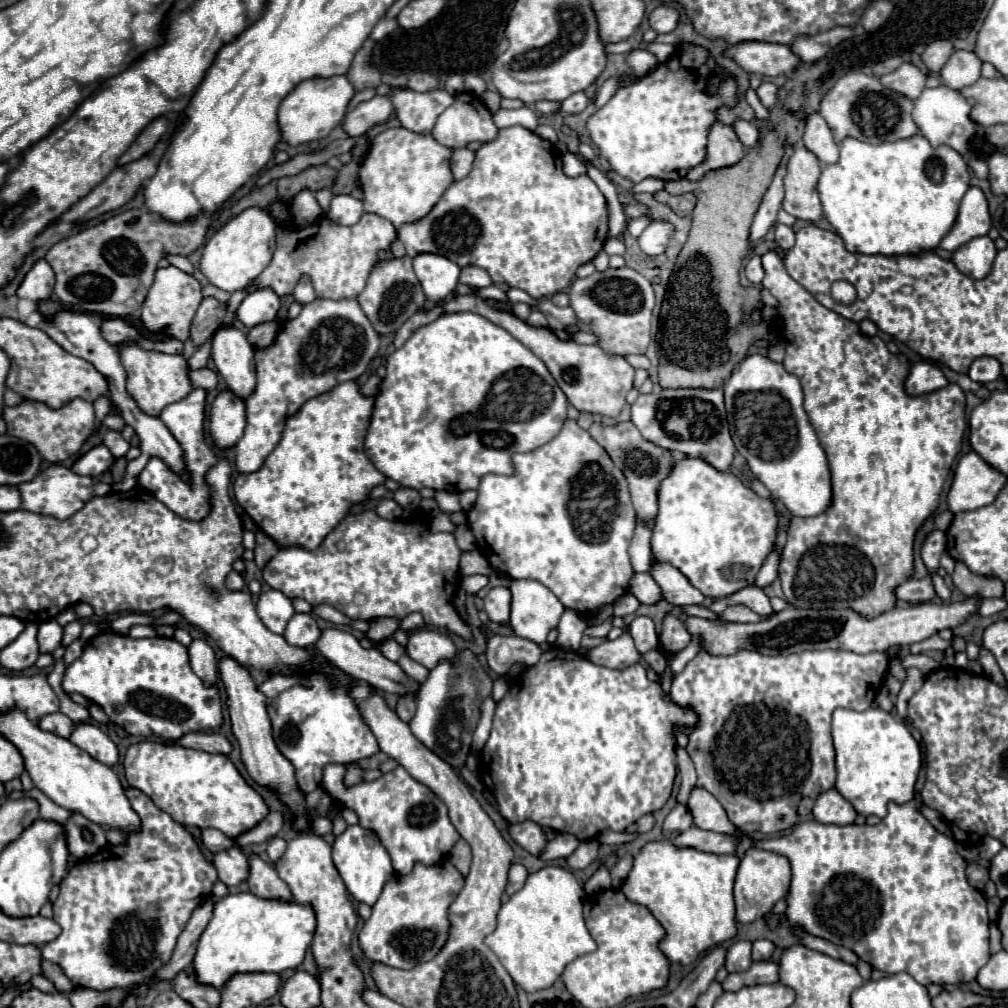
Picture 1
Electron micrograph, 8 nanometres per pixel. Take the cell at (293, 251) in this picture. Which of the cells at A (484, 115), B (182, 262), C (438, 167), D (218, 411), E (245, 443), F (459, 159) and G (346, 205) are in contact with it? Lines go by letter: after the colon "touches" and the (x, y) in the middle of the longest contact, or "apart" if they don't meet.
A: apart
B: apart
C: touches (383, 218)
D: apart
E: touches (336, 299)
F: apart
G: touches (343, 224)

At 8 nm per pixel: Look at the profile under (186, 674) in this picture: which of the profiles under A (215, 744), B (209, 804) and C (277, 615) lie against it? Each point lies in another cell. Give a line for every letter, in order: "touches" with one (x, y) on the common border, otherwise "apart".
A: touches (191, 731)
B: touches (164, 740)
C: apart

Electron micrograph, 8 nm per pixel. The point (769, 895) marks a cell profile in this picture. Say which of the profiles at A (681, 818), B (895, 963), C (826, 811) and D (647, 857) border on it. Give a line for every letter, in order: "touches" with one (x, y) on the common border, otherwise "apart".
A: apart
B: touches (785, 857)
C: apart
D: touches (732, 892)

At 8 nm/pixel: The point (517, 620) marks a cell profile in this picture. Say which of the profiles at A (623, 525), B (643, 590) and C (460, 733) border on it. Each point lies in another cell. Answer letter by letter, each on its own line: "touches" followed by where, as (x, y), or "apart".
A: touches (545, 587)
B: apart
C: apart

